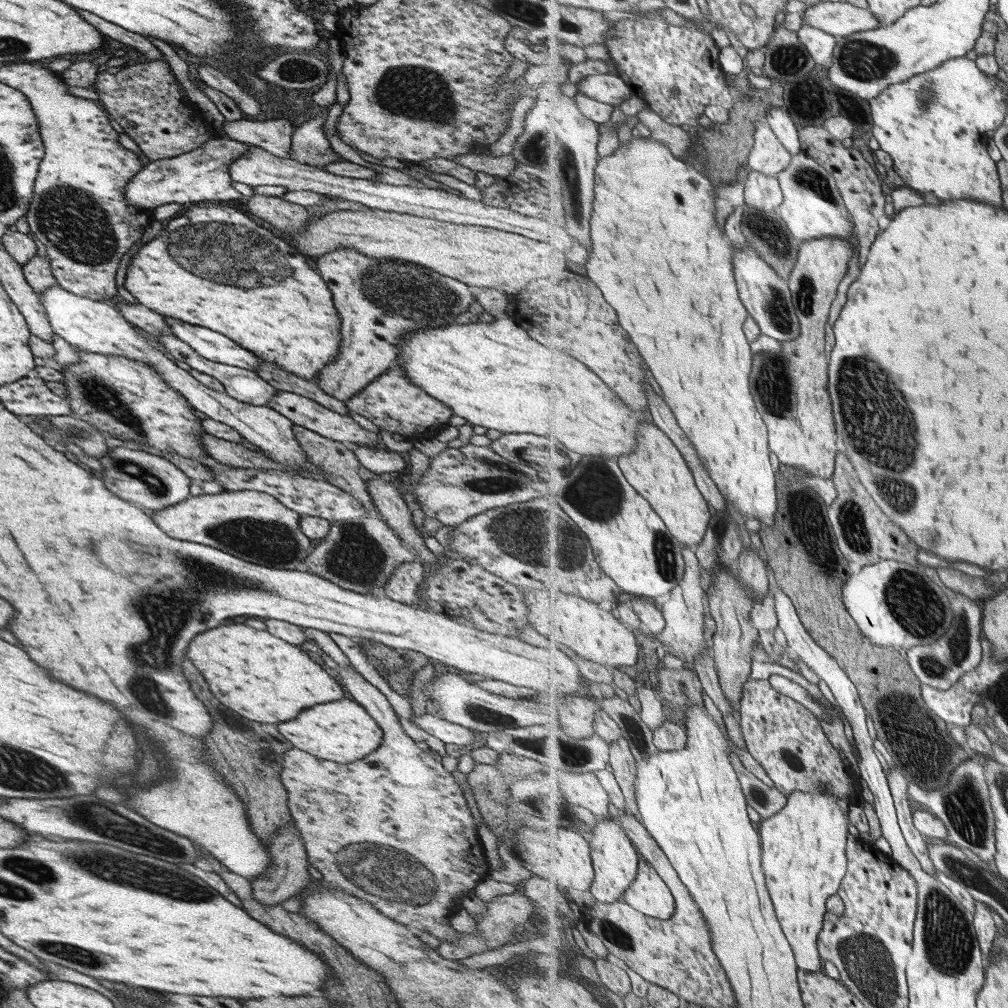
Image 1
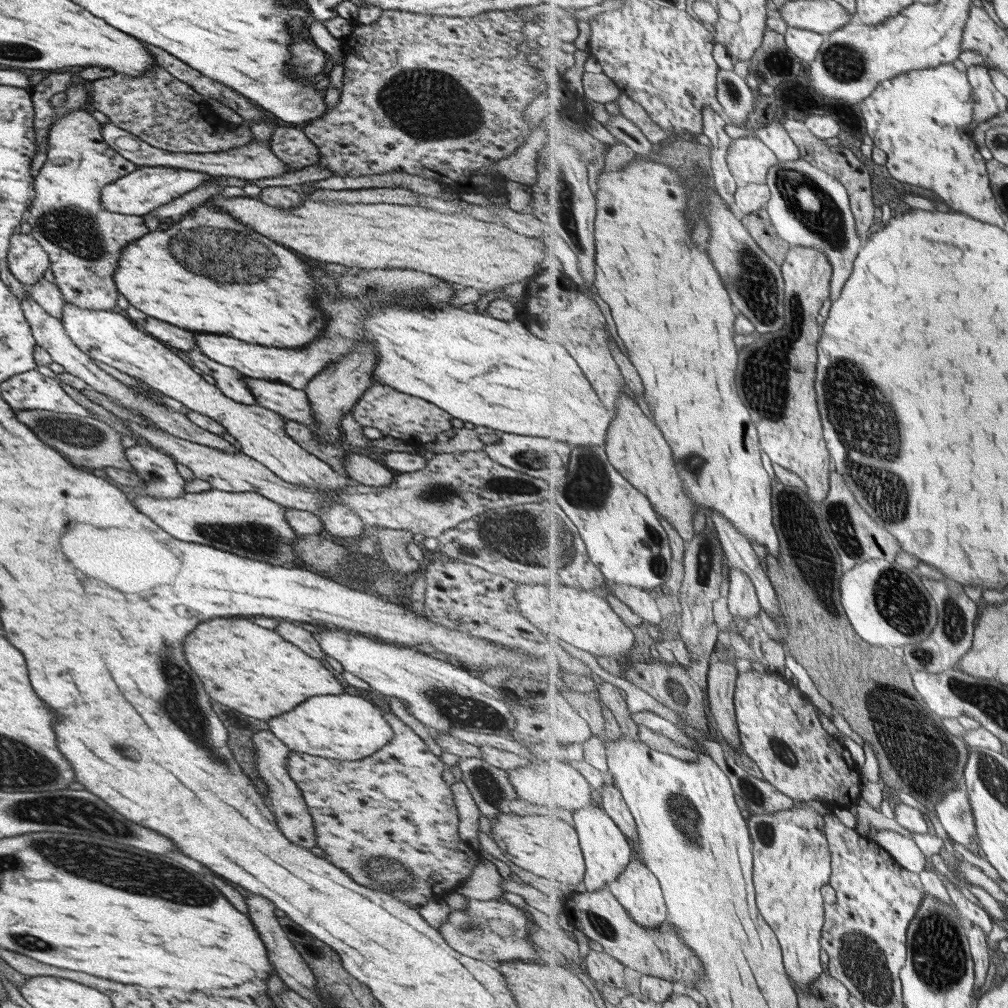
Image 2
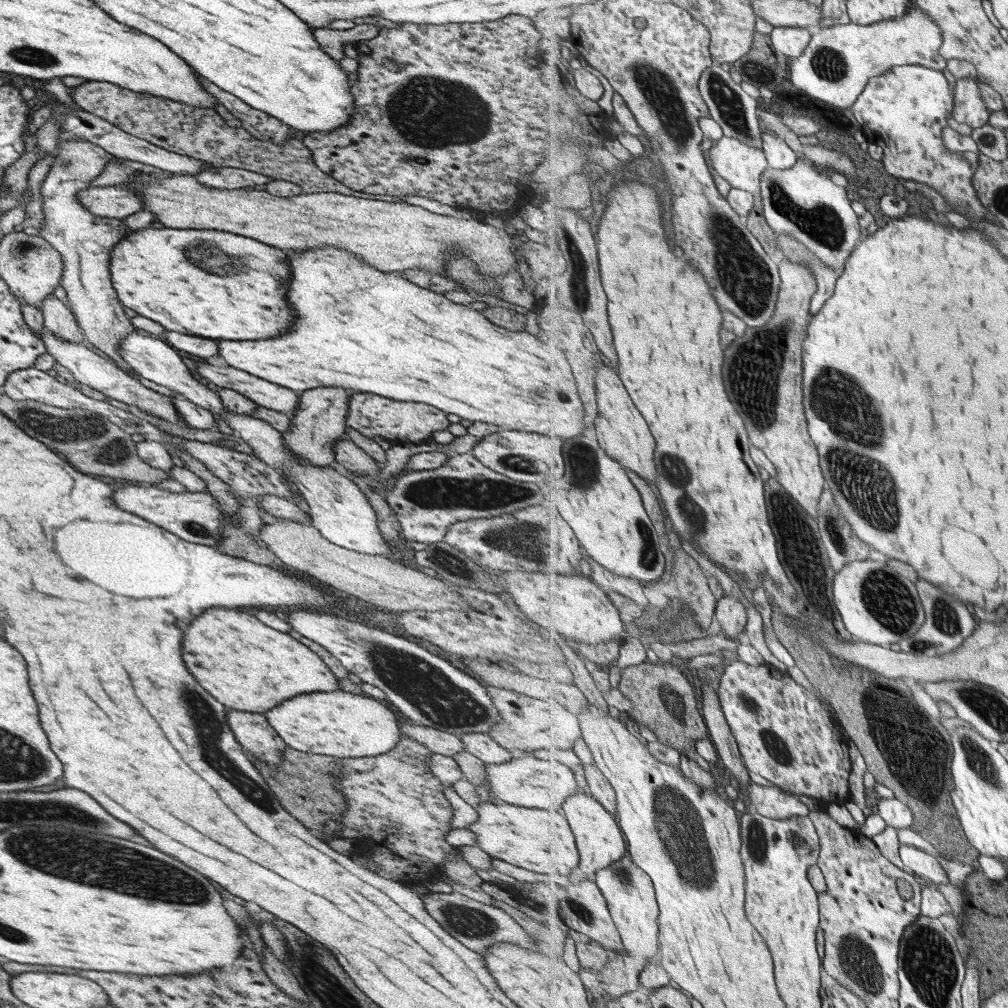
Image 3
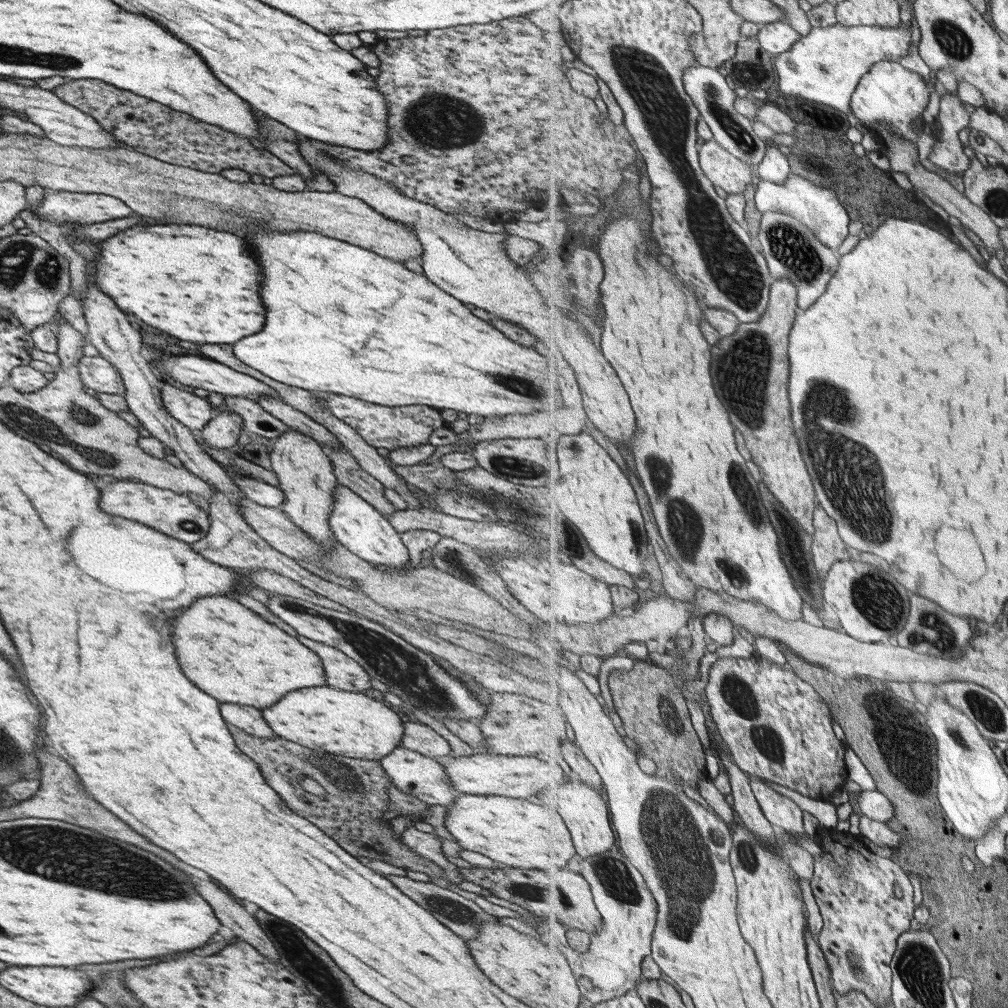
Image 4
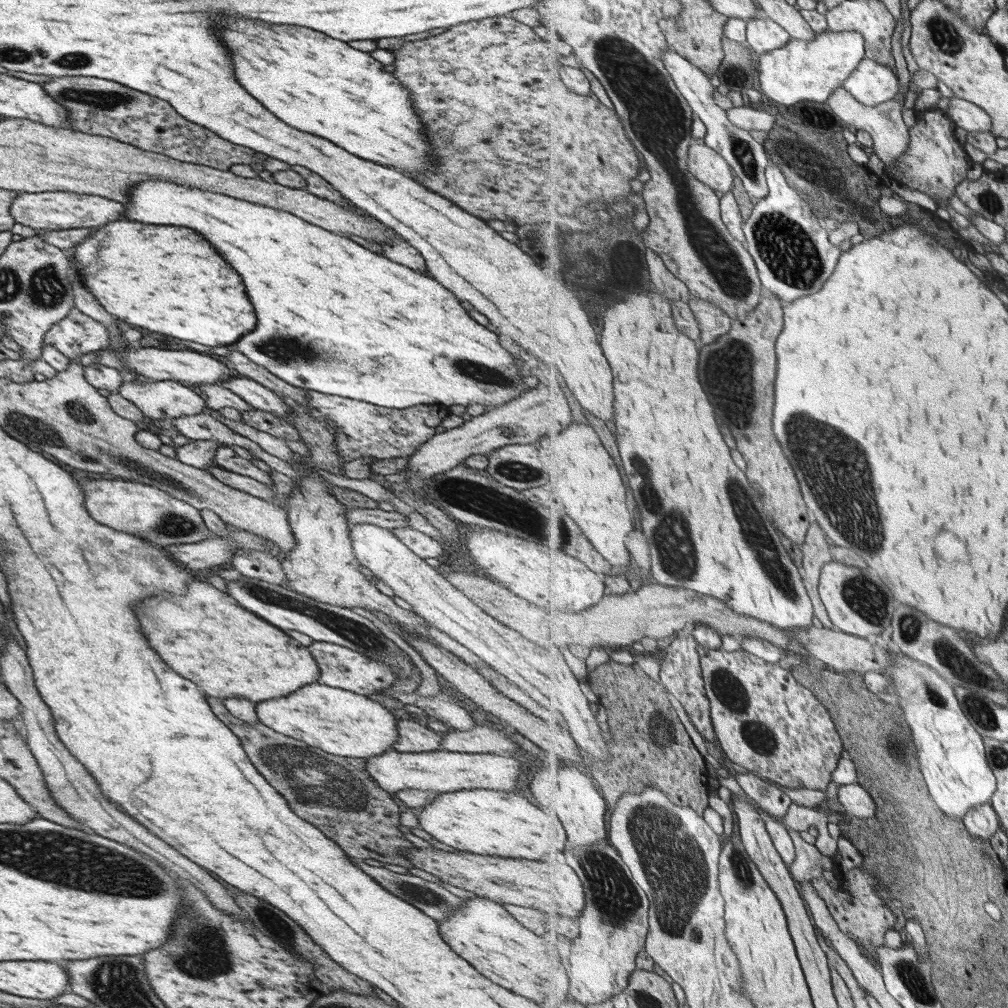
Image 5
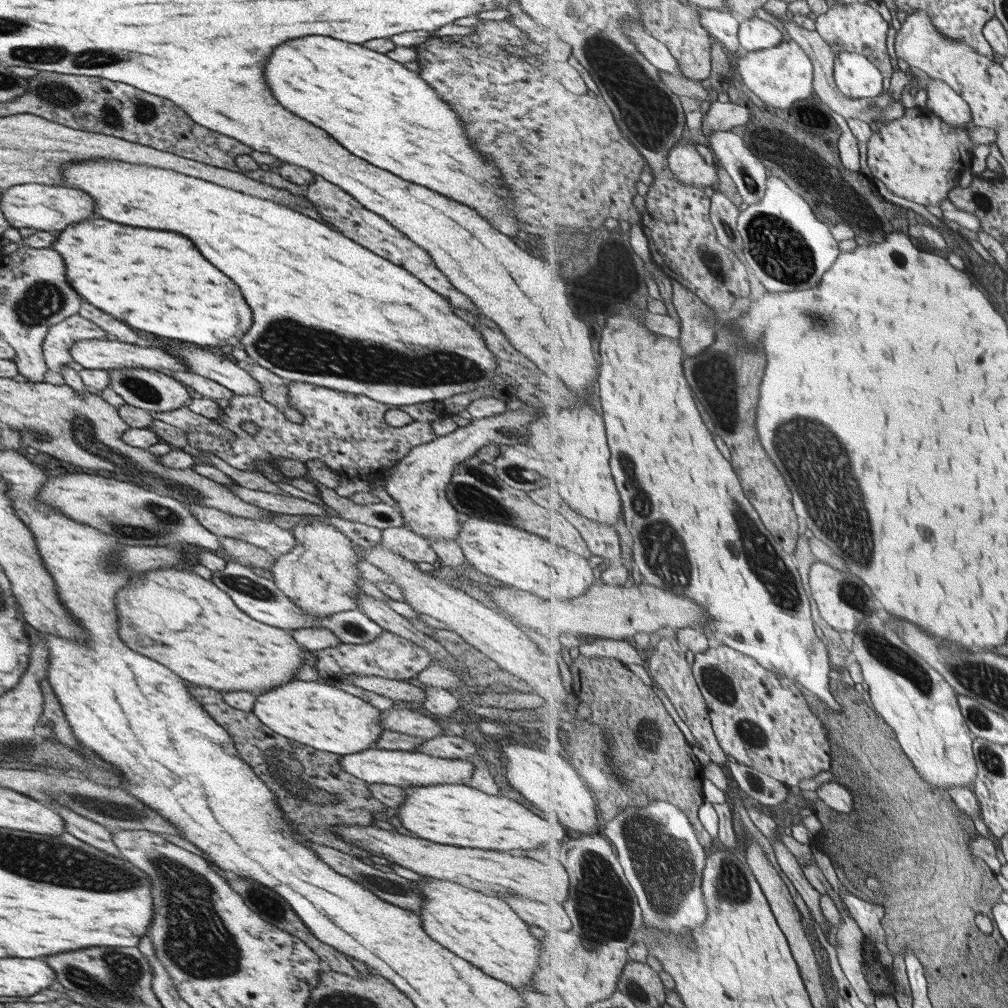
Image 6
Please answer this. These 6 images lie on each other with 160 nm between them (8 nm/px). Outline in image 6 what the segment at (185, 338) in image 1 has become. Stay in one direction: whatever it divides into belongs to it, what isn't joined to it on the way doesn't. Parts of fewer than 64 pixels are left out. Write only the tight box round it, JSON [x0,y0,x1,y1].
[62,158,497,408]

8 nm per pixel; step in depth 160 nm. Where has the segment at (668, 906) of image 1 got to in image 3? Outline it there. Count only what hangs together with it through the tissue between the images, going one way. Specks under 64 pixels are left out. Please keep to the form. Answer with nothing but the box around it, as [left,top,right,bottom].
[595,855,661,996]

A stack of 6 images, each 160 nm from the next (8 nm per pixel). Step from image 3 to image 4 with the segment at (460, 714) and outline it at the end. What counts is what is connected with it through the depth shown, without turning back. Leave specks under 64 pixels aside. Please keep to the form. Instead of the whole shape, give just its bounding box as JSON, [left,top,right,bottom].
[268,593,486,722]

